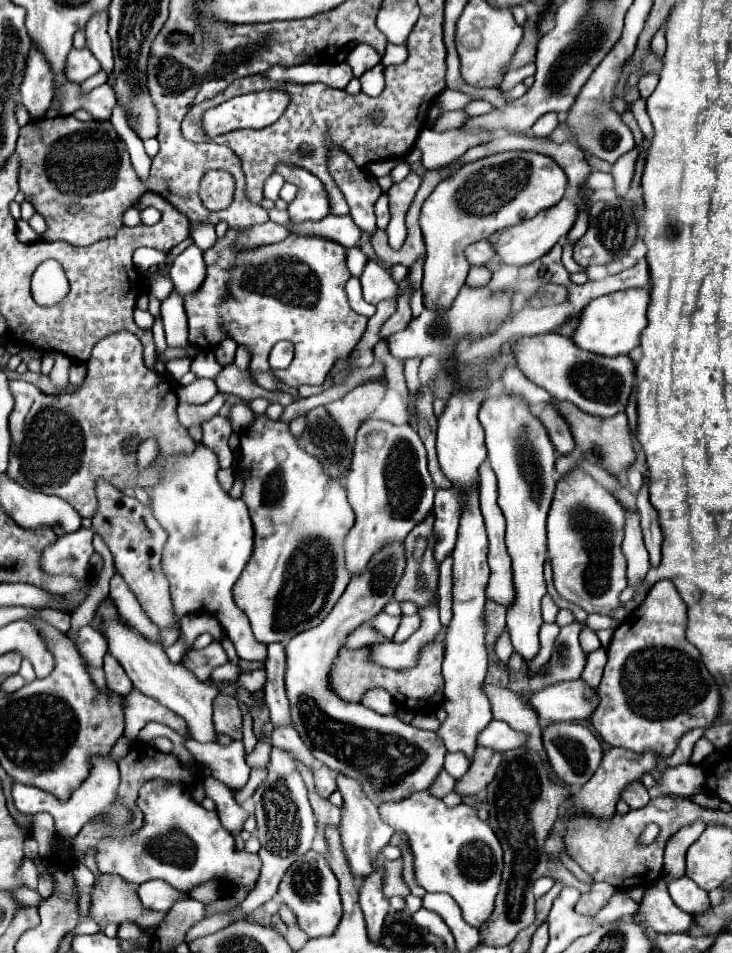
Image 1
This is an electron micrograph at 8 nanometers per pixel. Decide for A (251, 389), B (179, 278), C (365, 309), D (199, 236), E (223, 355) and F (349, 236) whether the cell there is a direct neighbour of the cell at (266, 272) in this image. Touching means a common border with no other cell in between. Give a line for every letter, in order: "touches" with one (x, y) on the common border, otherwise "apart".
A: touches (250, 376)
B: touches (203, 279)
C: touches (348, 300)
D: touches (212, 246)
E: touches (225, 339)
F: touches (321, 237)

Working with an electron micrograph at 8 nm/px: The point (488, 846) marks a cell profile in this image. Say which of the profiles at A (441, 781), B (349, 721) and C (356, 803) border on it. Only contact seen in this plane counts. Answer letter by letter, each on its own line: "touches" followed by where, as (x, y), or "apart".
A: touches (434, 795)
B: touches (403, 798)
C: touches (384, 821)

